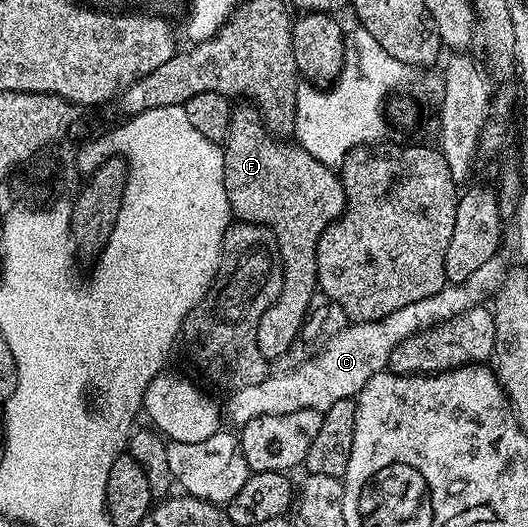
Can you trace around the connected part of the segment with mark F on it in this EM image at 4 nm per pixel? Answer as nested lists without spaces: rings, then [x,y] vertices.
[[[242,103],[230,114],[230,130],[224,142],[222,154],[224,155],[224,191],[228,195],[228,203],[230,204],[230,212],[237,220],[251,221],[257,225],[267,225],[269,229],[274,231],[278,246],[280,247],[280,255],[282,256],[282,270],[284,271],[284,283],[280,295],[276,299],[276,303],[272,303],[272,307],[268,307],[268,311],[264,311],[264,315],[260,315],[260,323],[256,331],[256,339],[260,343],[260,351],[266,356],[267,362],[277,362],[281,357],[287,353],[292,347],[294,341],[299,340],[302,332],[302,324],[305,323],[306,318],[316,301],[316,294],[319,292],[318,287],[318,263],[316,261],[316,253],[318,251],[318,240],[320,235],[330,226],[335,219],[342,216],[342,212],[346,210],[346,192],[342,186],[341,176],[331,166],[324,164],[320,159],[313,157],[307,149],[302,148],[297,143],[285,145],[285,140],[279,139],[277,136],[271,134],[270,130],[266,128],[263,120],[258,115],[257,109],[249,103]]]

